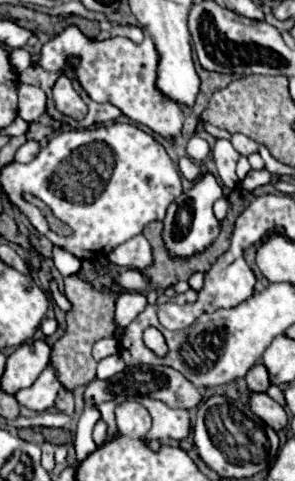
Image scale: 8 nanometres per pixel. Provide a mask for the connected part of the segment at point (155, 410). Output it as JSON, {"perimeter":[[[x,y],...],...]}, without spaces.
{"perimeter":[[[148,398],[150,399],[150,407],[146,408],[152,417],[152,429],[146,435],[148,441],[150,439],[178,439],[178,441],[182,441],[190,435],[190,415],[186,409],[172,409],[160,400]]]}

